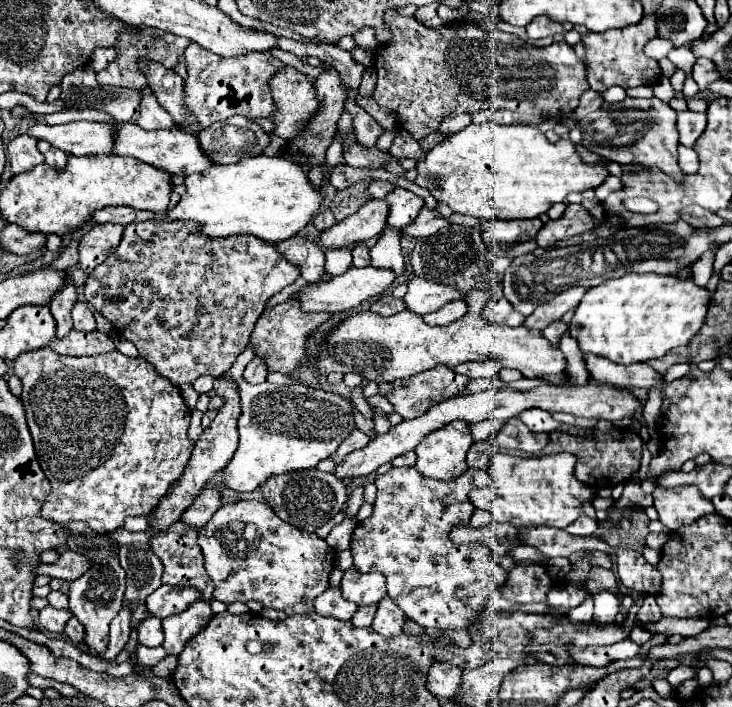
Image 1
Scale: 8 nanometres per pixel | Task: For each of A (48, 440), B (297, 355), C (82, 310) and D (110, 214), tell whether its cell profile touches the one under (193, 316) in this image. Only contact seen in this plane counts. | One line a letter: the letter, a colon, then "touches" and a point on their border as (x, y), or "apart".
A: touches (158, 371)
B: touches (253, 328)
C: touches (89, 305)
D: touches (140, 220)

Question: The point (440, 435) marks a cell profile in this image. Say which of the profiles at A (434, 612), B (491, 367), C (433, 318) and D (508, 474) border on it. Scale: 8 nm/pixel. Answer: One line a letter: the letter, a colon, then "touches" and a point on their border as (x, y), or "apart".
A: touches (438, 479)
B: apart
C: apart
D: apart

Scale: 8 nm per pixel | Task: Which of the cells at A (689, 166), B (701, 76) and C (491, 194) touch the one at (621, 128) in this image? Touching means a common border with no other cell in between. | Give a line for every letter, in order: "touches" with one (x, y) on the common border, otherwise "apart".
A: touches (678, 161)
B: apart
C: touches (605, 157)

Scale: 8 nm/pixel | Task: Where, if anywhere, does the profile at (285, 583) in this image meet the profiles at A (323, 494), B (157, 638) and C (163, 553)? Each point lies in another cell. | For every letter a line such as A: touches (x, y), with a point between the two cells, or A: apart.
A: touches (286, 521)
B: apart
C: touches (203, 565)

